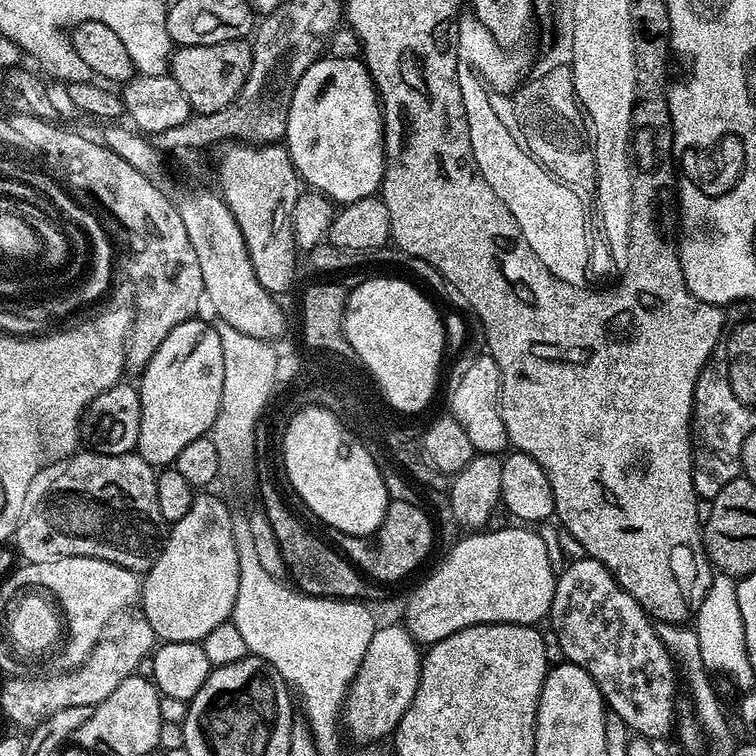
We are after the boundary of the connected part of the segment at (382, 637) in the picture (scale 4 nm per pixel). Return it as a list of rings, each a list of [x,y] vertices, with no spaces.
[[[381,623],[370,638],[370,646],[366,650],[366,658],[362,658],[362,666],[344,700],[342,724],[354,739],[361,745],[368,746],[380,742],[383,736],[391,737],[395,733],[398,722],[406,710],[410,710],[410,702],[414,702],[414,694],[420,681],[421,645],[416,643],[403,623]]]

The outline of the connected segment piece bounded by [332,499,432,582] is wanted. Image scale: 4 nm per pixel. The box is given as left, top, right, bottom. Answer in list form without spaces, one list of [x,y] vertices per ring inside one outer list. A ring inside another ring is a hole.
[[[389,499],[388,509],[382,518],[382,526],[371,536],[355,536],[332,528],[338,546],[346,549],[355,560],[360,560],[368,572],[372,572],[373,582],[400,580],[408,576],[432,552],[432,520],[420,509],[419,503],[398,502]]]

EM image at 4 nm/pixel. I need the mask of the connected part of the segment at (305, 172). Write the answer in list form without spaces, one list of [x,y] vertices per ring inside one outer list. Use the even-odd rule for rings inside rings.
[[[328,54],[315,60],[310,70],[295,77],[290,89],[292,96],[289,98],[288,117],[282,126],[282,143],[301,181],[336,206],[377,195],[384,177],[384,121],[368,69],[357,57],[342,58]]]

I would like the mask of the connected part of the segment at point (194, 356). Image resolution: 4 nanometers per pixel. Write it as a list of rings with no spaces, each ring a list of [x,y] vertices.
[[[193,318],[174,326],[174,330],[166,334],[162,346],[158,346],[154,358],[150,358],[146,370],[138,380],[142,402],[142,422],[138,426],[135,453],[157,470],[175,465],[178,454],[182,454],[182,450],[189,442],[194,442],[194,438],[199,436],[209,435],[220,413],[222,382],[224,381],[222,342],[218,338],[216,324],[212,322],[207,324],[206,321],[200,319]]]

